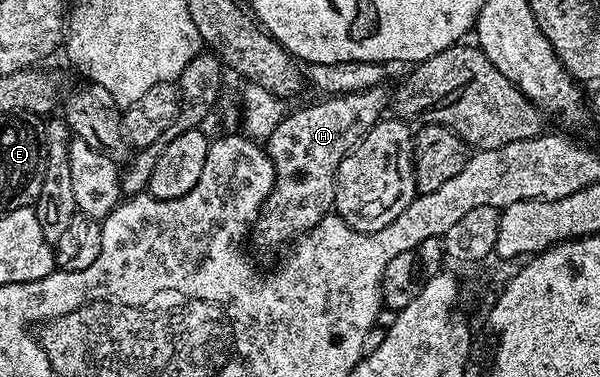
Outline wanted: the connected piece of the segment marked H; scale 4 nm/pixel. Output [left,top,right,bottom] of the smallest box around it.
[250,86,390,247]

